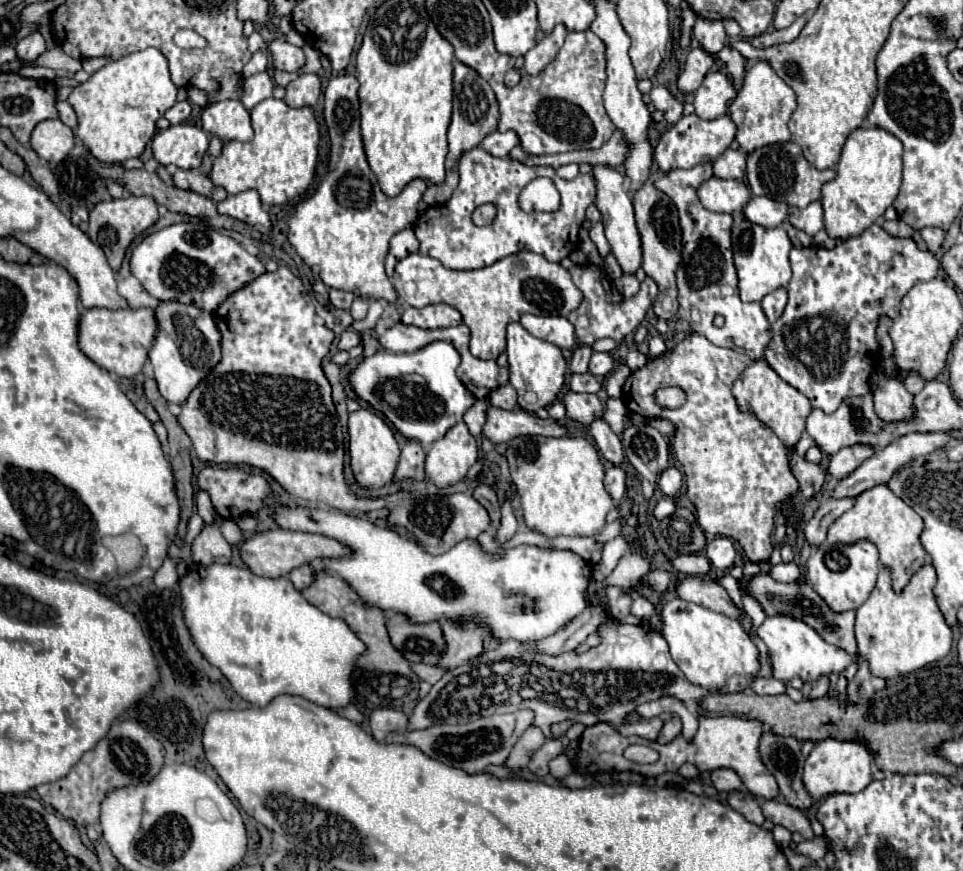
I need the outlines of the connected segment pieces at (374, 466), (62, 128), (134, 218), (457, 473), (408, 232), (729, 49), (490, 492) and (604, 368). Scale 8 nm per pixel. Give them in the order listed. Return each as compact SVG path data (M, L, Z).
M359 408L349 414L349 454L351 454L351 466L355 472L355 480L361 486L383 486L391 482L395 468L397 468L399 452L401 450L399 450L393 430L373 410Z
M43 120L31 134L31 148L47 162L61 162L73 148L75 136L61 120Z
M133 196L133 198L121 198L121 200L111 200L111 202L99 202L93 212L89 214L89 238L103 248L107 254L109 266L117 272L121 268L123 256L129 248L129 244L143 234L147 228L151 228L157 222L157 204L149 196Z
M457 422L447 434L437 440L425 460L427 478L433 480L437 486L449 486L467 476L467 470L479 458L477 440L467 430L465 422Z
M403 228L399 230L393 238L391 238L391 244L389 244L389 254L387 254L387 260L385 260L385 270L387 274L391 276L395 270L395 264L401 256L407 256L411 252L417 252L419 250L419 244L415 240L415 234L411 228Z
M725 44L725 48L717 54L717 58L727 64L727 70L729 70L729 74L733 76L735 86L739 86L741 80L743 80L743 72L745 72L745 58L741 56L741 52L735 50L733 46Z
M479 484L479 486L473 490L473 498L475 498L479 504L483 504L483 508L487 508L487 512L489 512L489 516L491 516L491 524L493 524L493 528L497 528L497 524L499 524L499 520L501 520L501 512L499 512L499 500L497 500L495 490L489 488L489 486Z
M593 352L591 354L589 372L593 376L607 376L613 368L615 368L615 360L611 358L611 354L605 354L605 352Z

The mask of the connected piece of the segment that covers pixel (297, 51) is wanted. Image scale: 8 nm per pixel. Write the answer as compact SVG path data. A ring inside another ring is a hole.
M279 38L271 42L269 46L271 54L273 54L273 64L279 70L287 70L287 72L297 72L299 68L305 66L305 54L301 48L291 46L289 42L281 42Z

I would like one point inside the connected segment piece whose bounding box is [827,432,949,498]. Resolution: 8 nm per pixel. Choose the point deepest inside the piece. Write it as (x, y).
(884, 463)

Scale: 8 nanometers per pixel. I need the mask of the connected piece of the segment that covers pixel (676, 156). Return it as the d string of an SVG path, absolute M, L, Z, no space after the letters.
M695 114L683 116L675 126L671 126L657 142L653 154L661 172L677 170L677 168L693 168L699 162L713 162L721 156L735 138L735 124L729 116L721 116L717 120L701 120Z

